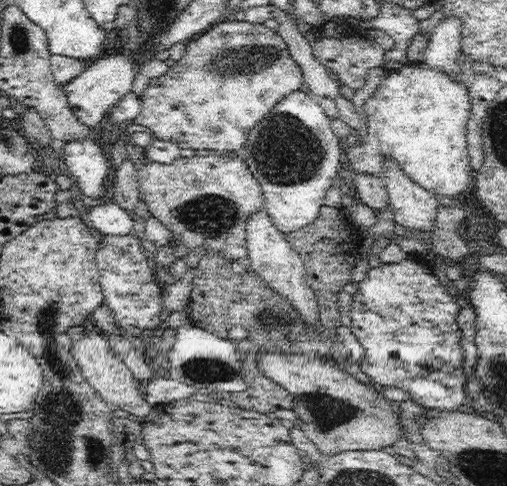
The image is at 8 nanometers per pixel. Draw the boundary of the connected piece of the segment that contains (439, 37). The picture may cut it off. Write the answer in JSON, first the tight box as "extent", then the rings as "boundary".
{"extent":[424,16,462,82],"boundary":[[[448,16],[434,28],[424,51],[425,66],[433,66],[445,72],[450,78],[461,82],[462,68],[458,64],[461,52],[461,22]]]}

